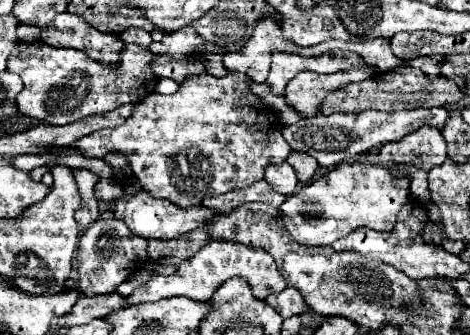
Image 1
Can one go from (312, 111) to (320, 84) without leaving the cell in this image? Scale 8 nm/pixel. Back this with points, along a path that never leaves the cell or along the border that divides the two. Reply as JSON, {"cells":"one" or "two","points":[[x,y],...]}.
{"cells":"one","points":[[309,106]]}

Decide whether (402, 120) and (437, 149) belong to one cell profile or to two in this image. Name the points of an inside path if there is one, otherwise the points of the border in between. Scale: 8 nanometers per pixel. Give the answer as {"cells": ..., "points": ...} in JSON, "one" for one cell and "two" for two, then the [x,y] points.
{"cells":"two","points":[[377,150],[384,144],[400,141],[405,135],[417,131],[423,125],[431,125],[431,127],[441,130]]}

